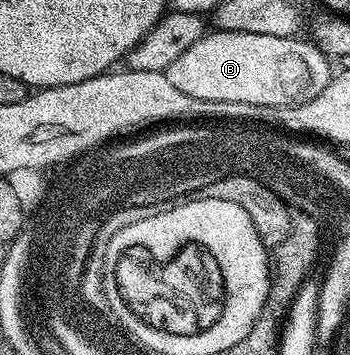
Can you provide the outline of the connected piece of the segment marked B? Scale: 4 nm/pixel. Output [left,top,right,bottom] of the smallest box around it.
[167,31,330,108]

